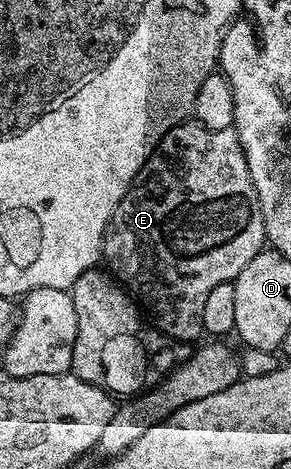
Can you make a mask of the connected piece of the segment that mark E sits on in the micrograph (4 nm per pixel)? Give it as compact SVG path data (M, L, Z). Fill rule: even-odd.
M186 121L176 123L157 142L157 148L147 157L143 169L139 169L139 173L135 177L133 184L127 189L123 201L119 201L115 213L109 218L109 223L105 227L103 263L115 276L116 282L123 285L130 296L140 304L144 314L155 324L156 330L163 335L169 336L174 341L180 341L189 345L192 344L192 339L199 338L205 331L205 326L203 325L203 304L207 301L207 296L211 293L211 289L215 289L215 285L232 283L234 279L237 279L239 273L243 273L243 269L247 269L251 257L258 255L266 246L266 243L265 218L261 212L259 197L255 193L255 185L251 181L251 173L247 169L247 157L243 153L243 145L239 141L236 130L233 127L228 127L227 129L207 129L207 125L202 123Z

